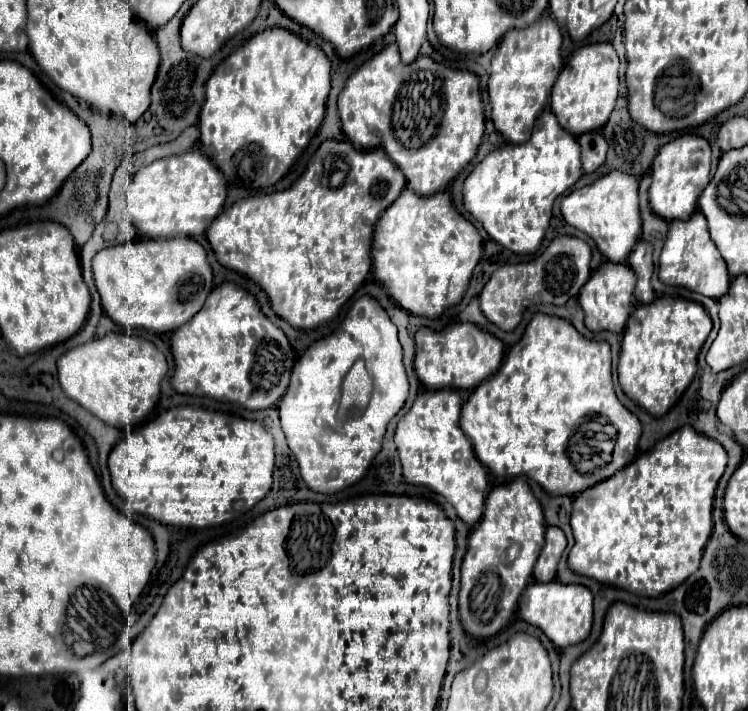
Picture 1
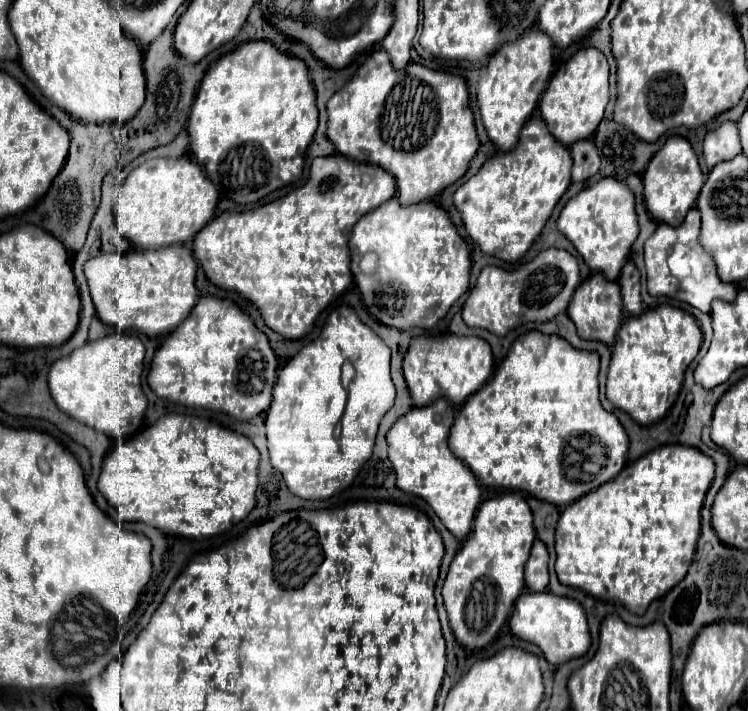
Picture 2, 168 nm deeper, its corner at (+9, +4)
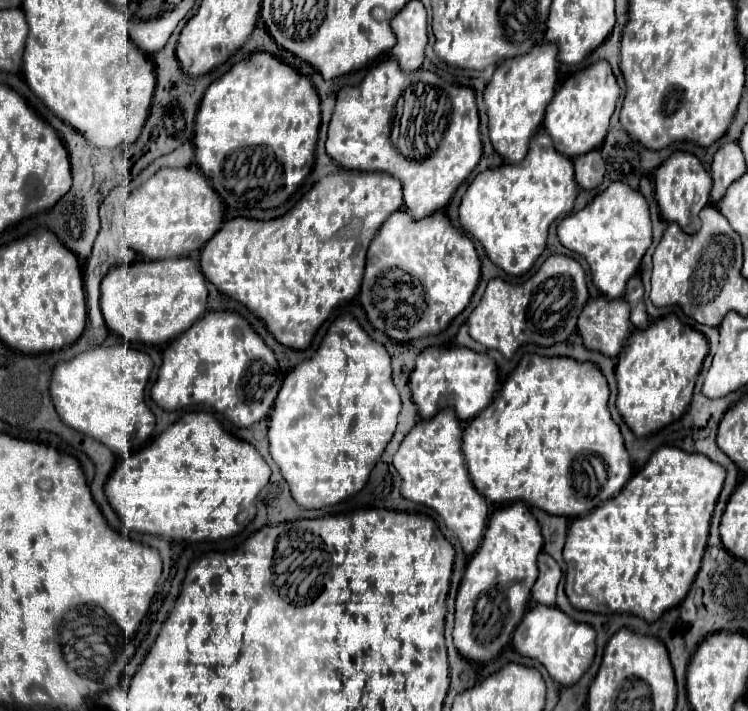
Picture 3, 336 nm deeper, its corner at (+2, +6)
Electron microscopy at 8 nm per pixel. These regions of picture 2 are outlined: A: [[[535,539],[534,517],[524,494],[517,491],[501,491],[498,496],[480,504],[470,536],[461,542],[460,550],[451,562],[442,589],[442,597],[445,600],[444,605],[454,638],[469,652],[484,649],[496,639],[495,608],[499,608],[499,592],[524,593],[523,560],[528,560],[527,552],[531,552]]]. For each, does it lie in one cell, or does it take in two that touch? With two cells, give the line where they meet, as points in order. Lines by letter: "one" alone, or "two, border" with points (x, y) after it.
A: one

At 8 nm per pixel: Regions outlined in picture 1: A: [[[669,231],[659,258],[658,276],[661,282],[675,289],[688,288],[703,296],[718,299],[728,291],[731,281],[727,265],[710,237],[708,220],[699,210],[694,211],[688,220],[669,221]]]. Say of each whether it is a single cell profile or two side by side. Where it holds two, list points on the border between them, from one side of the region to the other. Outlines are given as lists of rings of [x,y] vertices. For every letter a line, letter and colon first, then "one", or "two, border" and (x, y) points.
A: one

